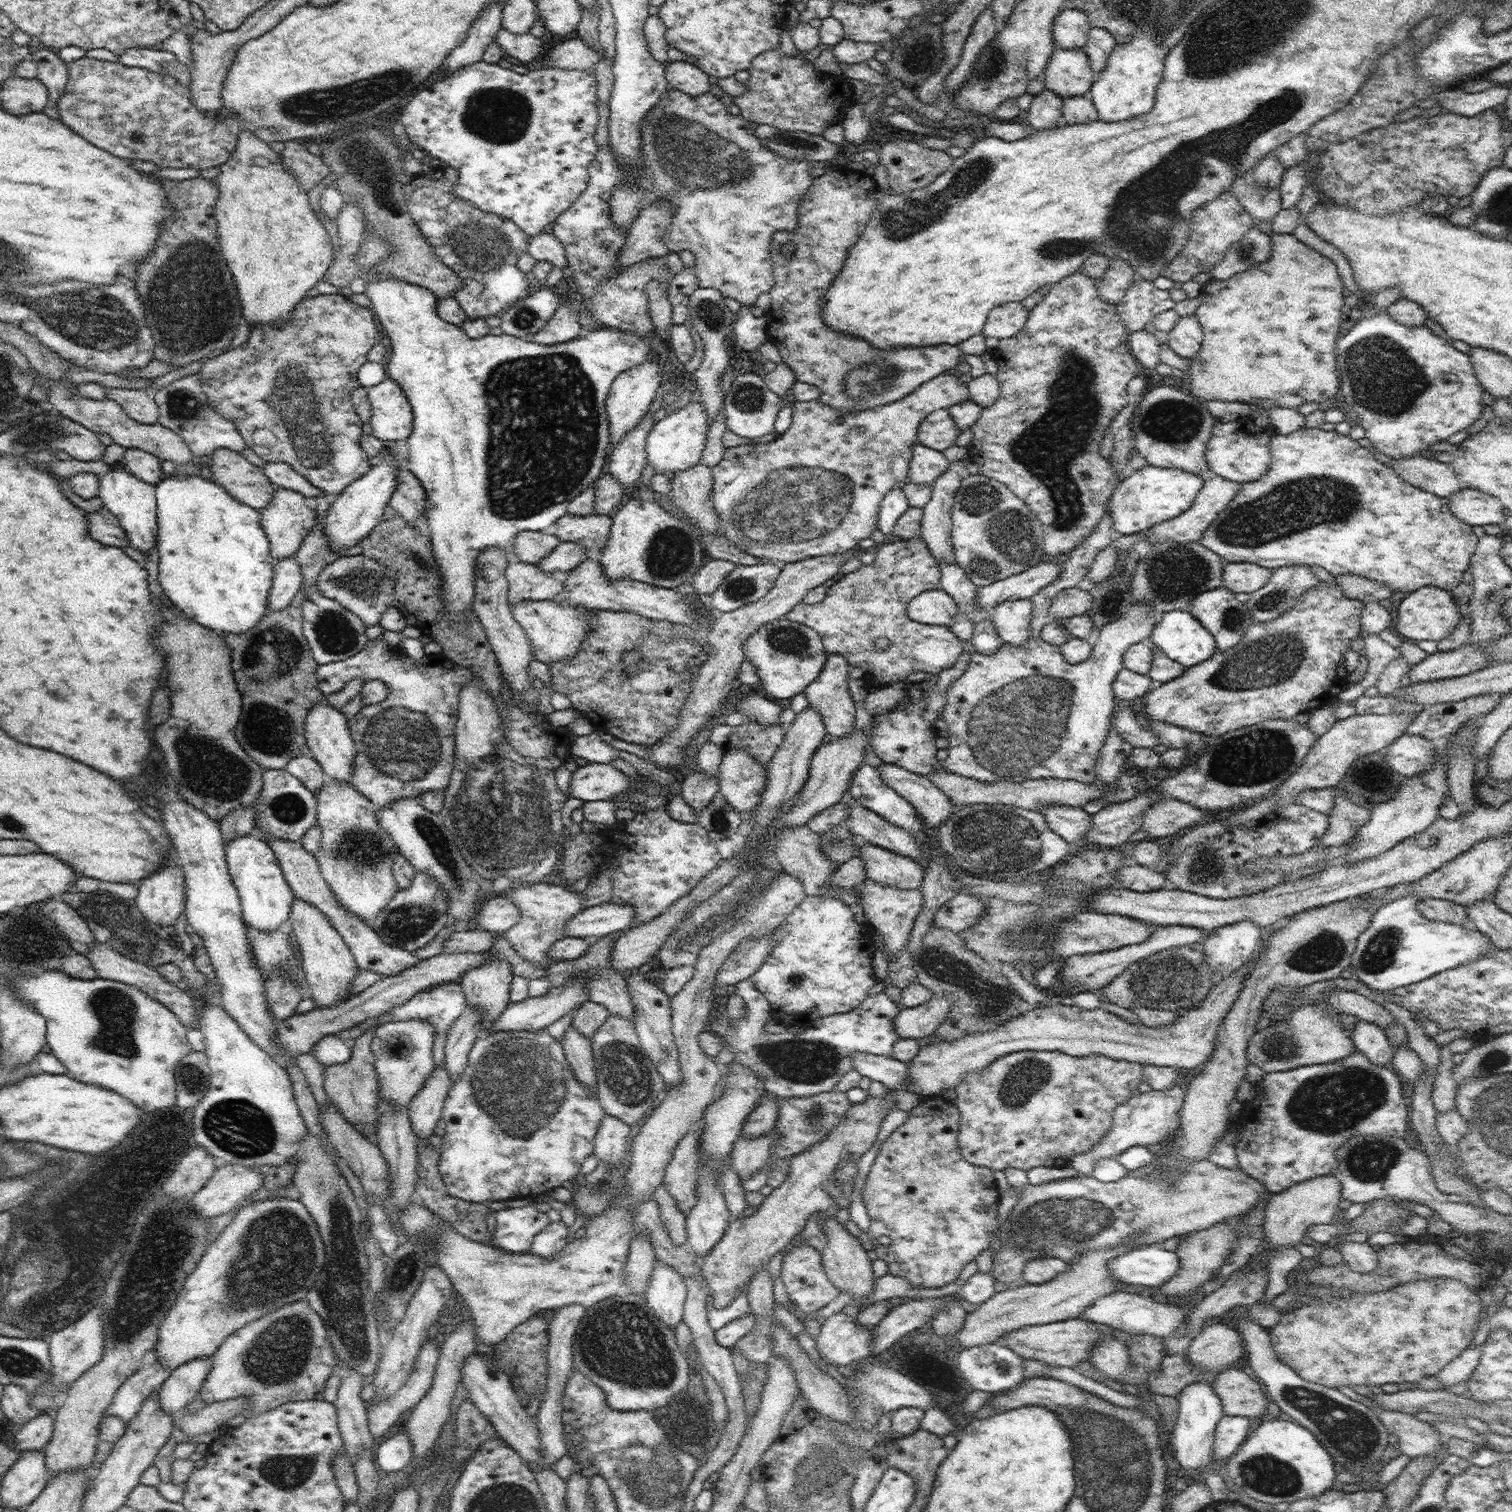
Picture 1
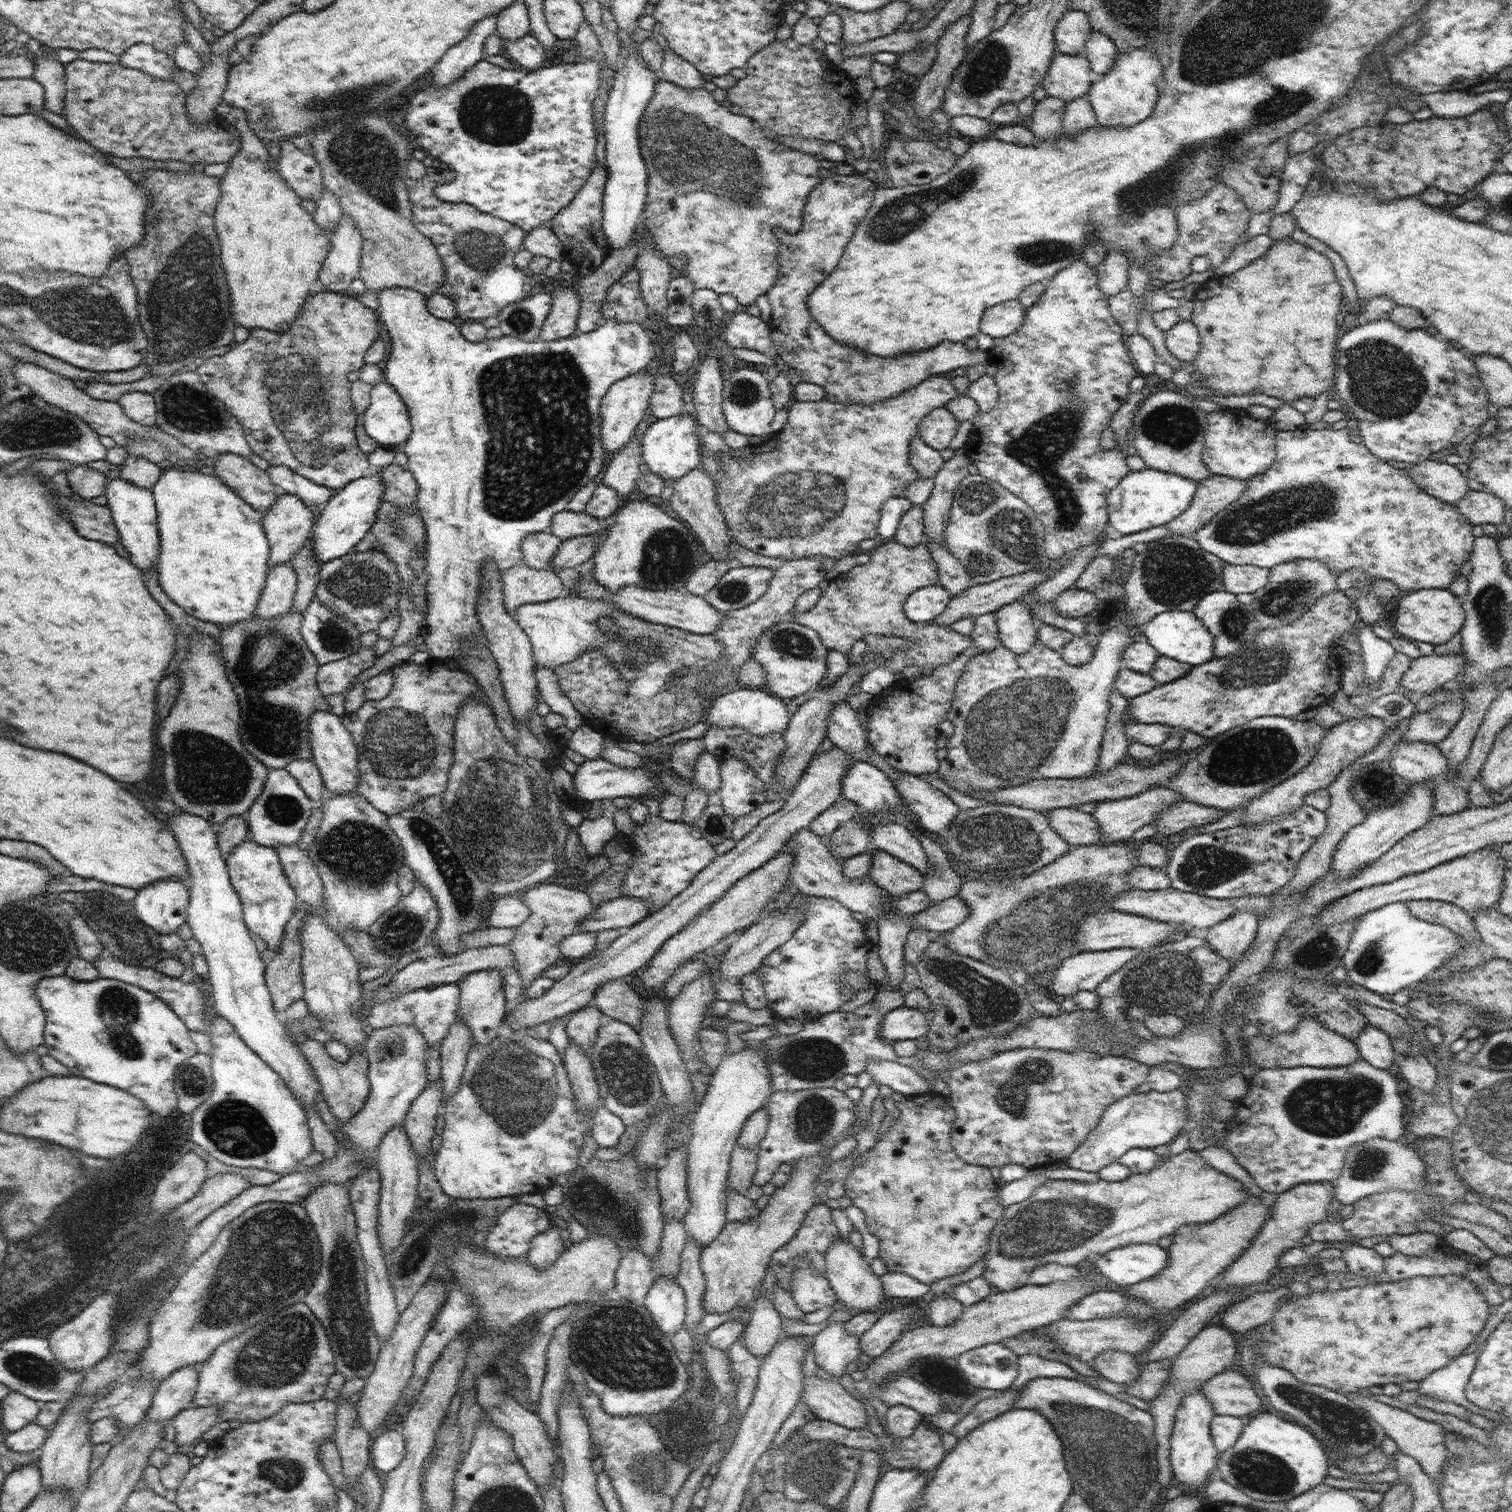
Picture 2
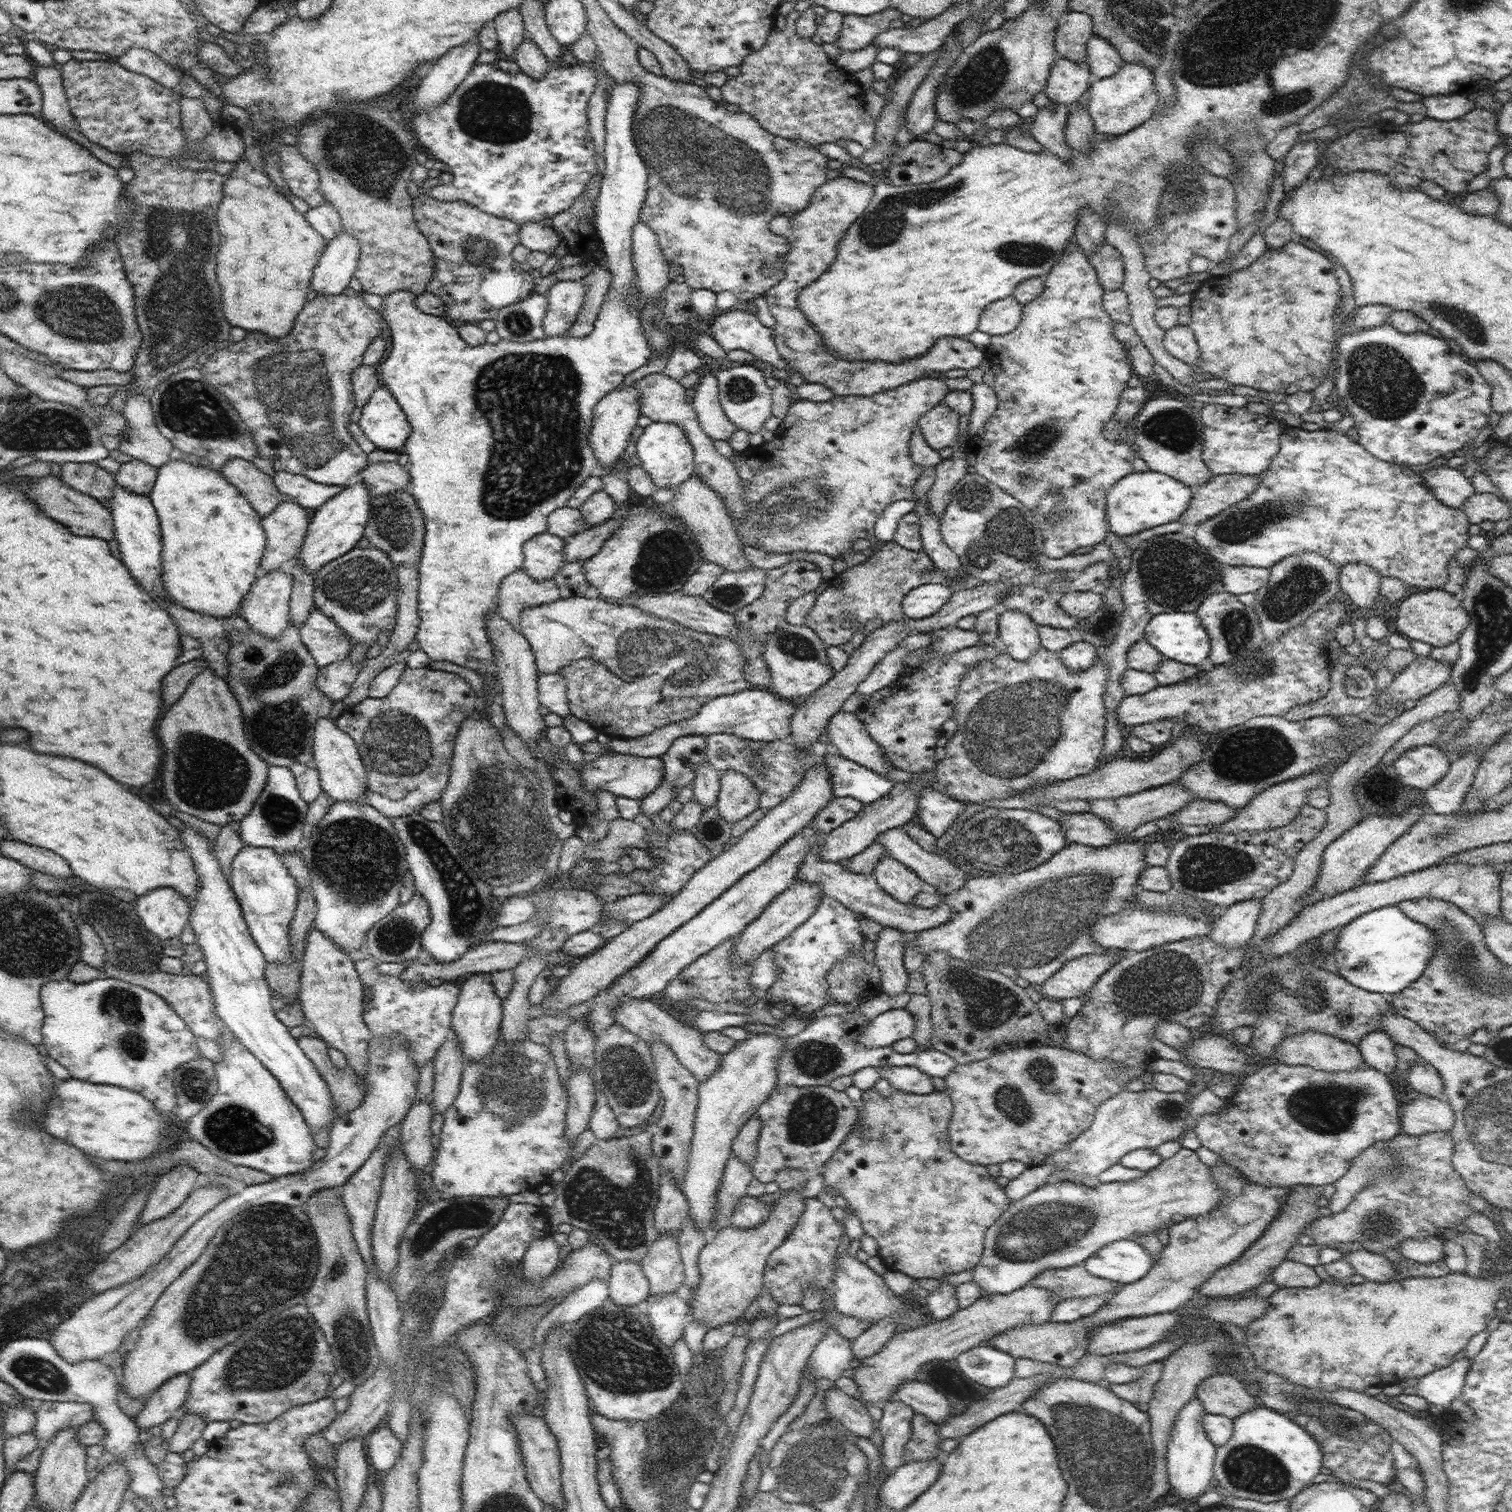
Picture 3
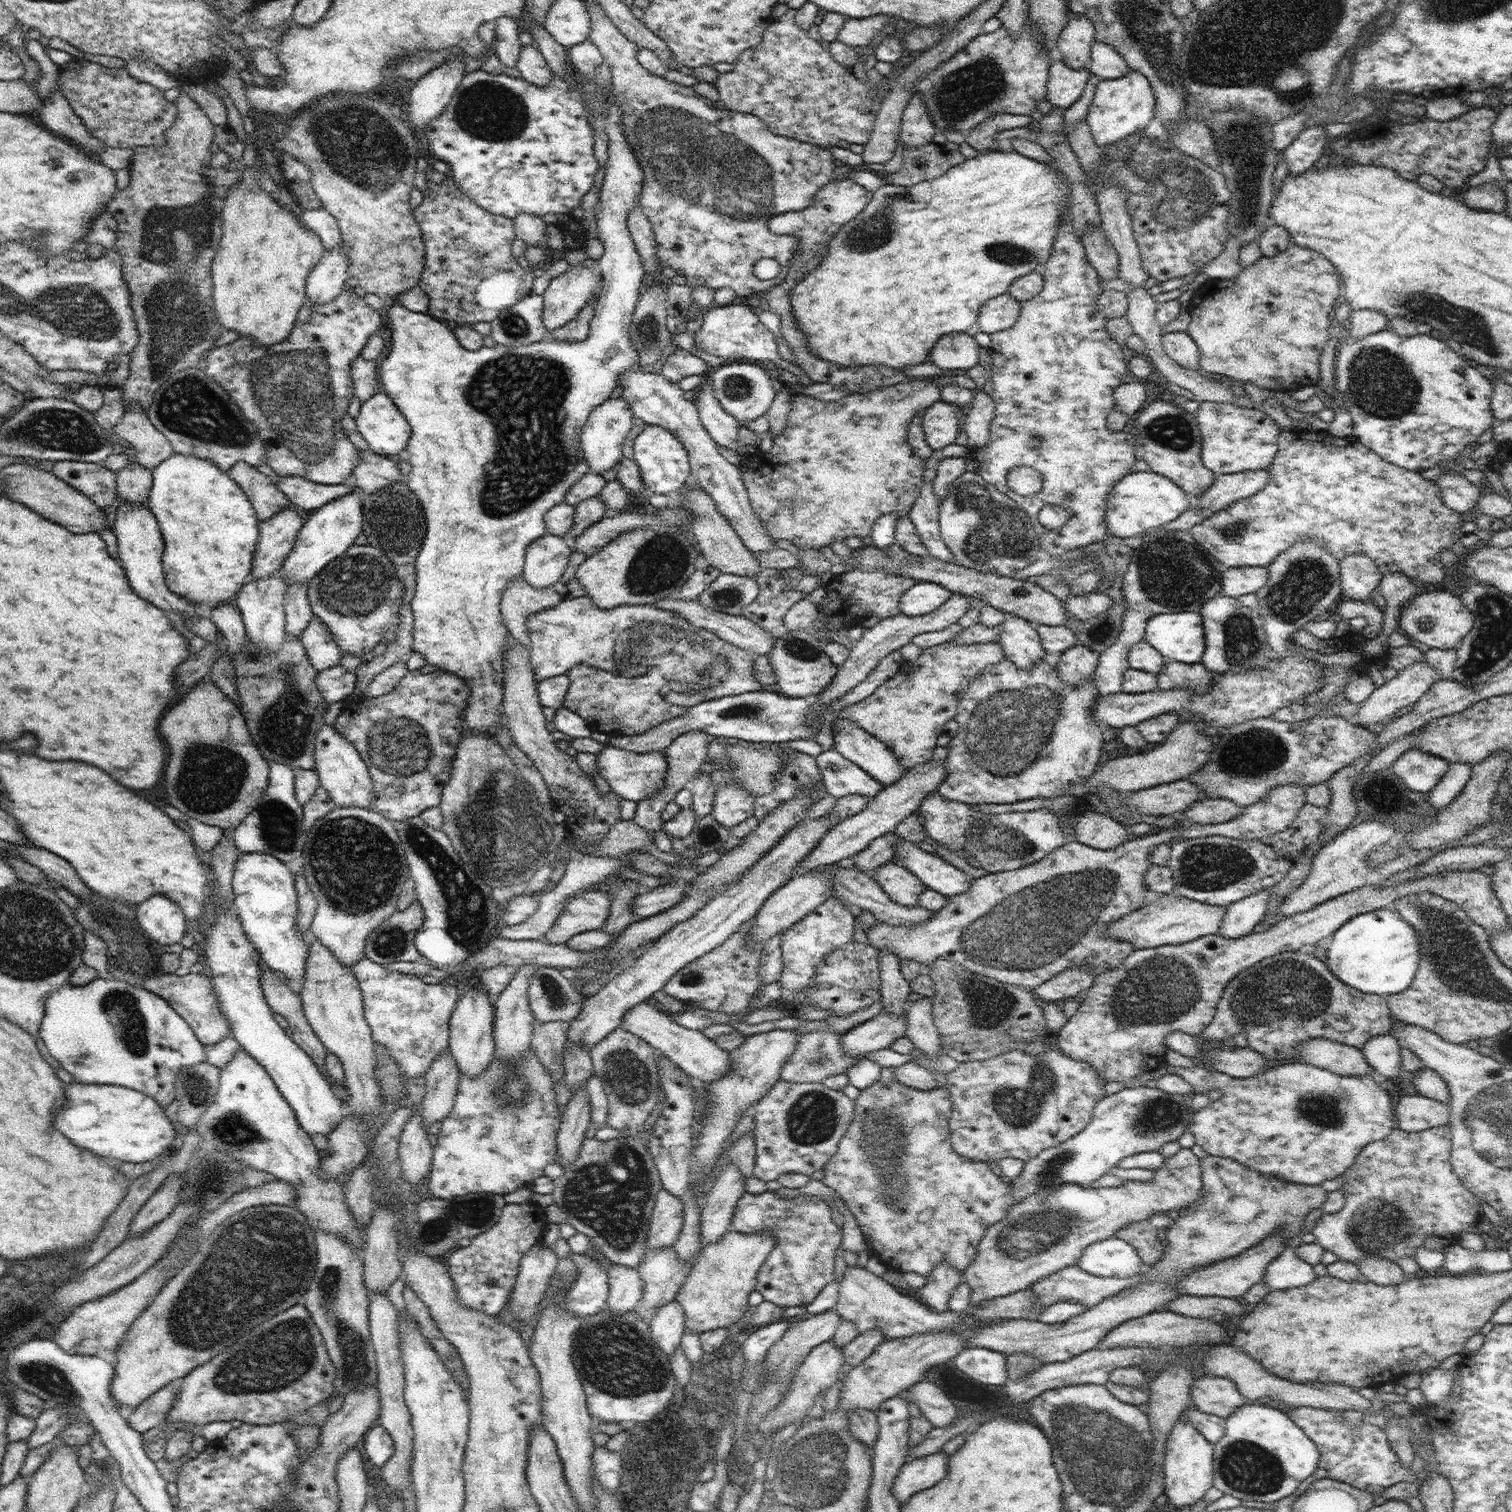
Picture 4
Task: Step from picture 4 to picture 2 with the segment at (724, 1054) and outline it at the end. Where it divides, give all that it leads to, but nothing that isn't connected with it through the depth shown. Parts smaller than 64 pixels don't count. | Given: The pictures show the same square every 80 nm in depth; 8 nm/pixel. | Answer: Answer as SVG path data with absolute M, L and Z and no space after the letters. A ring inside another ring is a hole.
M626 979L612 980L600 985L595 992L594 1004L606 1015L607 1020L616 1019L630 1024L640 1032L645 1004L642 996L627 983Z

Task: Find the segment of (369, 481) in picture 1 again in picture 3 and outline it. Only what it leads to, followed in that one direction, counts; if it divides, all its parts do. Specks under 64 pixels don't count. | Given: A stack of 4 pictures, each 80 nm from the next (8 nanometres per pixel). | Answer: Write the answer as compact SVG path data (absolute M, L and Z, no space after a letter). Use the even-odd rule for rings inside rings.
M360 479L353 480L346 490L327 500L309 521L307 533L296 559L307 571L318 572L323 565L352 551L362 536L371 513L371 492Z

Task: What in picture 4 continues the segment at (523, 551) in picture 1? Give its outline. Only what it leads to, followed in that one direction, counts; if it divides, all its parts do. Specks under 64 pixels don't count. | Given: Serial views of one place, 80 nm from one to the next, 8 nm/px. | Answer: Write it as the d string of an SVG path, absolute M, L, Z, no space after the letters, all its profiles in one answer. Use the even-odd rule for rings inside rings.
M544 533L526 550L523 577L537 589L553 585L568 567L571 542L552 533Z

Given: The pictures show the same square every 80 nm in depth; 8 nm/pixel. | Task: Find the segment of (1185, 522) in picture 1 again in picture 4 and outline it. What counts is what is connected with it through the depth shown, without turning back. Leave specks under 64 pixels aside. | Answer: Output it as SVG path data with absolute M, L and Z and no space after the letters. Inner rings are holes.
M1269 469L1216 475L1208 492L1204 492L1204 495L1194 502L1194 509L1199 509L1199 514L1207 518L1238 500L1257 494L1266 487L1268 478Z

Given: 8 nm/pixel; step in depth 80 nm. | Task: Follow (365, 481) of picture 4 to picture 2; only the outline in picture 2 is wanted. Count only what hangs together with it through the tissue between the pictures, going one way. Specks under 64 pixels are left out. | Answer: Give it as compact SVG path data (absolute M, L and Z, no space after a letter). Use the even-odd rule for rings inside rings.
M393 463L378 469L382 474L382 482L384 482L383 500L402 508L405 508L407 504L414 503L415 505L418 484L410 469Z

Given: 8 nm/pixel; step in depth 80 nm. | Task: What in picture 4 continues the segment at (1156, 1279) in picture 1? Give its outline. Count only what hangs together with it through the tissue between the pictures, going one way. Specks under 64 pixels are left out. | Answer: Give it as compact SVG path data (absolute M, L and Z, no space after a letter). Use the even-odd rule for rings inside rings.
M1114 1236L1099 1240L1084 1249L1078 1265L1090 1274L1130 1278L1141 1274L1144 1263L1132 1245Z

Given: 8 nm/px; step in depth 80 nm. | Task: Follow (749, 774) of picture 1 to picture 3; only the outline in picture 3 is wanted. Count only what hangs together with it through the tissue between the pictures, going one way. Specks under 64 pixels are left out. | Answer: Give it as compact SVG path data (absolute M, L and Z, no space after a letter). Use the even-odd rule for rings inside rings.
M730 769L721 775L721 787L717 798L720 816L728 822L742 820L759 808L760 791L750 777Z

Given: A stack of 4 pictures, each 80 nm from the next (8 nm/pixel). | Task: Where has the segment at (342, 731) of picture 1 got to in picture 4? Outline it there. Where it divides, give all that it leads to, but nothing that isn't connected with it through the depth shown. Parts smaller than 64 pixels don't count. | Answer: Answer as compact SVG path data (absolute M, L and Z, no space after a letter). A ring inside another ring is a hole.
M324 723L318 729L316 733L316 740L315 740L315 771L318 773L319 776L319 784L322 785L326 792L332 797L332 800L340 806L347 807L347 806L359 806L364 807L367 809L374 809L378 811L375 806L373 806L373 800L375 799L375 792L373 791L373 778L371 777L371 773L369 772L369 768L367 764L362 760L360 753L356 750L356 747L344 736L339 733L339 731L332 725L327 725Z

